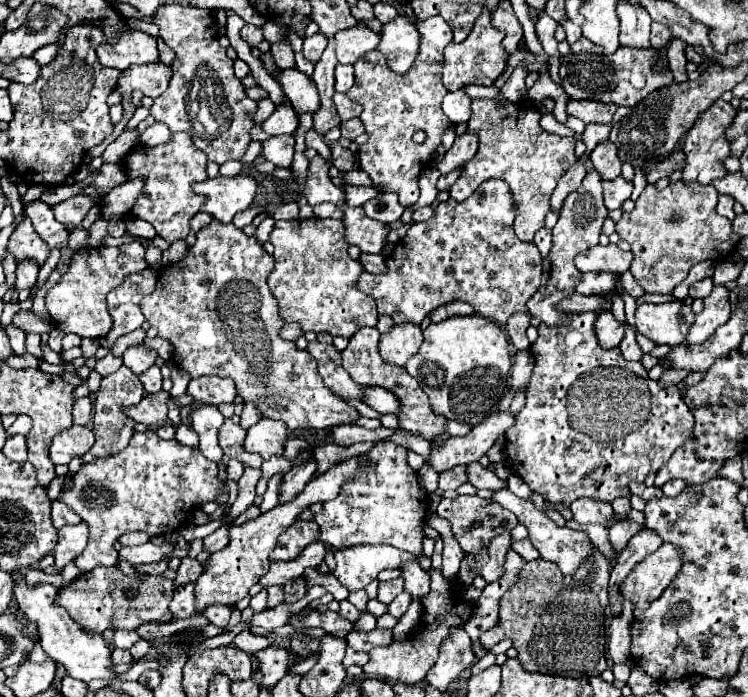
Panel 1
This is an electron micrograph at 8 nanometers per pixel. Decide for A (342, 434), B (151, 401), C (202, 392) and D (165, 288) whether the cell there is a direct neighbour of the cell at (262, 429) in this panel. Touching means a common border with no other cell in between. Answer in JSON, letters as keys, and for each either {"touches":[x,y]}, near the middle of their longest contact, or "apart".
{"A":"apart","B":"apart","C":"apart","D":{"touches":[278,420]}}

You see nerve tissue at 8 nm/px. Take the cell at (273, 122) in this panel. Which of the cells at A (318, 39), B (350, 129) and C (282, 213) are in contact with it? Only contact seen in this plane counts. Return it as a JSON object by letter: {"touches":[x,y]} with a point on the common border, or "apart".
{"A":"apart","B":"apart","C":"apart"}

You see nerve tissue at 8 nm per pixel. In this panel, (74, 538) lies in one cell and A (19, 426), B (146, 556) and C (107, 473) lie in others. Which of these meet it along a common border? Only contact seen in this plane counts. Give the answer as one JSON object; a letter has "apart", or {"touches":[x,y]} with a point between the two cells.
{"A":"apart","B":"apart","C":{"touches":[87,538]}}

